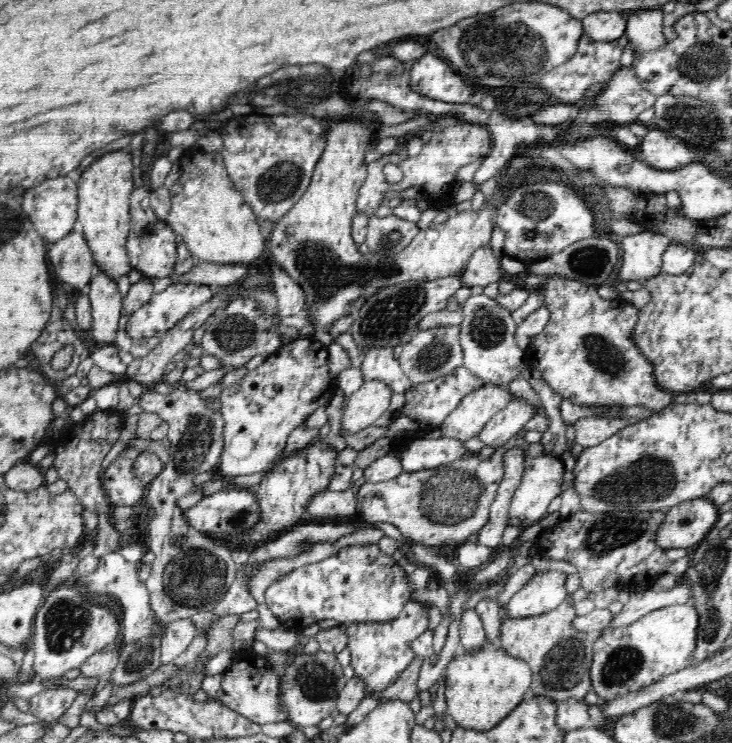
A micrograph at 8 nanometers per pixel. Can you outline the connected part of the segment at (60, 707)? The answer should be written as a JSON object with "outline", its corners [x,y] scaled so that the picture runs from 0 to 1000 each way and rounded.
{"outline":[[[96,926],[63,927],[40,941],[40,960],[53,969],[77,972],[98,950],[107,931]]]}

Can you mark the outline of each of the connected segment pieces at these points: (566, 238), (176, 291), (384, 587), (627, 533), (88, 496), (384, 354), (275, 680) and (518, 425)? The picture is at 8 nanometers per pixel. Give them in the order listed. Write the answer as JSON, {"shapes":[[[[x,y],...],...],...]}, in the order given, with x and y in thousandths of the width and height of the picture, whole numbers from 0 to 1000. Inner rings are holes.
{"shapes":[[[[746,245],[746,248],[720,246],[699,254],[689,272],[679,280],[676,299],[690,314],[690,342],[717,354],[747,349],[750,345],[768,339],[770,334],[790,326],[790,323],[811,318],[811,291],[806,280],[795,266],[791,266],[781,257],[781,250],[769,250],[768,248],[760,248],[760,245]],[[723,310],[734,312],[734,319],[725,324],[719,322],[719,312]]],[[[264,380],[234,381],[220,394],[210,394],[208,404],[195,409],[175,431],[172,444],[183,456],[219,456],[225,447],[235,441],[245,431],[249,431],[261,417],[270,415],[279,406],[284,406],[294,394],[294,389],[279,382]]],[[[488,732],[467,736],[458,747],[437,756],[399,766],[365,791],[362,810],[385,841],[404,851],[423,851],[439,834],[459,834],[467,843],[475,838],[534,841],[551,818],[563,810],[557,774],[559,766],[544,760],[536,747],[519,742],[516,732]]],[[[795,685],[787,688],[776,697],[765,699],[755,709],[740,713],[732,727],[735,744],[754,754],[770,754],[787,762],[794,781],[794,791],[809,802],[828,794],[833,789],[844,793],[865,794],[867,790],[891,787],[910,770],[910,764],[919,756],[910,750],[910,739],[896,734],[896,716],[907,703],[910,688],[899,689],[813,689]]],[[[130,552],[105,573],[102,579],[107,584],[102,584],[96,595],[77,592],[74,606],[77,615],[71,626],[78,633],[82,645],[92,651],[93,658],[111,674],[115,684],[134,693],[137,707],[133,709],[134,717],[130,720],[130,734],[126,743],[134,754],[141,746],[161,742],[167,735],[167,729],[169,729],[165,719],[156,712],[150,700],[153,680],[138,649],[139,619],[145,616],[145,611],[150,608],[150,604],[163,590],[161,587],[153,587],[153,581],[158,581],[161,573],[165,573],[161,560],[152,557],[154,553]],[[107,576],[112,576],[112,579]]],[[[507,466],[507,468],[492,472],[492,478],[497,486],[492,498],[499,511],[525,513],[536,524],[536,529],[538,530],[553,530],[564,520],[549,499],[545,485],[538,482],[538,470],[536,470],[536,466]]],[[[320,878],[318,891],[305,904],[299,942],[309,953],[329,961],[333,966],[355,976],[367,972],[393,970],[388,949],[384,946],[384,903],[374,900],[363,883],[339,878]]],[[[699,536],[698,541],[658,576],[652,587],[664,600],[682,602],[708,584],[727,560],[738,555],[716,536]]]]}

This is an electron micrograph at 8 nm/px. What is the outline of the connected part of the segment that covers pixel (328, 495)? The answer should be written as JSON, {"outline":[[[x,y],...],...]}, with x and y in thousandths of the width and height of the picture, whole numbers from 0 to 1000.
{"outline":[[[481,657],[473,662],[455,662],[454,659],[437,659],[429,665],[429,670],[418,680],[418,693],[413,693],[418,704],[458,703],[460,696],[486,699],[490,690],[490,677],[486,658]]]}

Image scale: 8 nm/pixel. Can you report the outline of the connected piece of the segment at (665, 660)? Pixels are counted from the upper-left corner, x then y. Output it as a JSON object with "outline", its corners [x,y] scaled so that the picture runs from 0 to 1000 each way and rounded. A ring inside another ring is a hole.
{"outline":[[[941,810],[892,821],[855,844],[825,848],[810,863],[806,926],[811,926],[821,946],[827,946],[945,895],[954,840],[954,822]]]}

